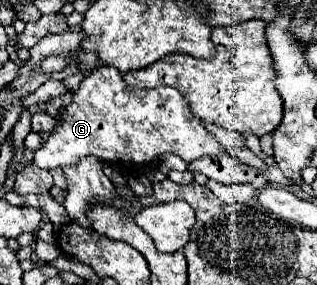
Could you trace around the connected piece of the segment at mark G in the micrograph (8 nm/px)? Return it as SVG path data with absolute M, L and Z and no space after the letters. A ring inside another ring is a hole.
M104 65L84 79L72 103L62 111L60 125L46 137L32 161L40 169L56 169L72 165L76 159L96 155L108 163L144 167L152 165L162 153L174 153L190 163L204 155L220 155L226 151L204 129L202 119L196 119L196 115L188 111L188 103L184 103L172 87L134 89L124 83L116 67Z

